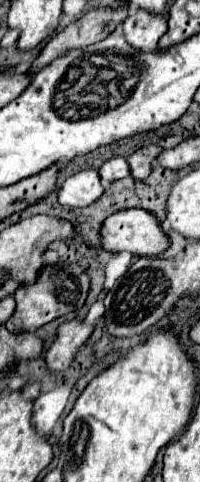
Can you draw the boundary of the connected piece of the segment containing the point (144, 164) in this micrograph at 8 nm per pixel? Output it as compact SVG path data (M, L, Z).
M158 144L142 146L140 150L136 150L136 152L128 158L128 164L130 164L132 176L138 178L138 180L148 178L150 172L152 172L152 160L158 158L158 154L160 154L162 150L164 150L164 148L160 148Z

